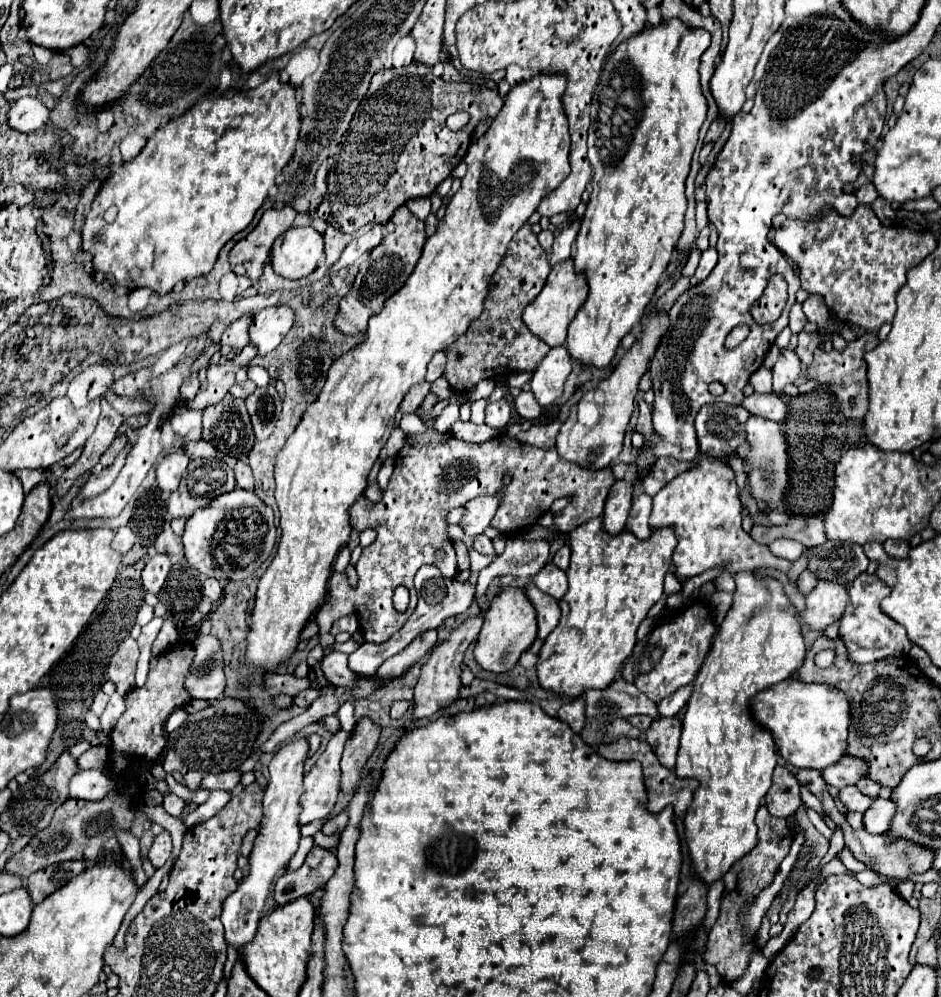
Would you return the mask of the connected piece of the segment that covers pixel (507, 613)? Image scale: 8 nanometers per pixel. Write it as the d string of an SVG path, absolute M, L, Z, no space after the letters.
M506 589L500 595L496 595L492 599L490 609L484 615L484 625L482 631L476 639L476 647L474 647L474 661L492 673L506 673L510 671L520 655L532 645L532 641L536 639L536 611L534 607L530 607L528 599L524 597L522 589Z

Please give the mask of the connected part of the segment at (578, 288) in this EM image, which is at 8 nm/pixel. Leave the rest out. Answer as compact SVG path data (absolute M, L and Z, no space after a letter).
M568 259L560 265L554 265L548 279L546 279L546 285L542 287L538 297L524 309L524 323L530 329L530 333L540 337L550 347L564 345L566 329L568 329L570 321L576 317L578 309L584 305L584 301L588 297L586 281L582 279L582 275L576 275L572 265L574 265L572 259Z

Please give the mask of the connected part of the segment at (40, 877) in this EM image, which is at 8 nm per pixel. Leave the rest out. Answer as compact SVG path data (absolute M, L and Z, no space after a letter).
M64 861L58 865L50 865L42 871L36 871L28 877L28 893L32 897L32 903L40 903L48 895L52 895L58 887L68 883L72 877L82 873L86 869L84 861Z

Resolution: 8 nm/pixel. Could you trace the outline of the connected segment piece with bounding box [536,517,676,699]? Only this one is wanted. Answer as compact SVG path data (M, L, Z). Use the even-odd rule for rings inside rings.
M602 517L590 519L578 529L570 533L570 567L568 575L568 591L560 603L560 623L556 629L544 639L544 645L538 653L538 683L546 691L554 691L560 697L576 699L584 695L586 689L606 689L622 669L624 659L632 653L636 645L636 629L646 619L650 607L662 597L662 581L664 575L670 571L672 553L676 547L676 537L670 529L654 531L650 539L640 541L634 539L628 531L620 535L608 535L602 529Z

